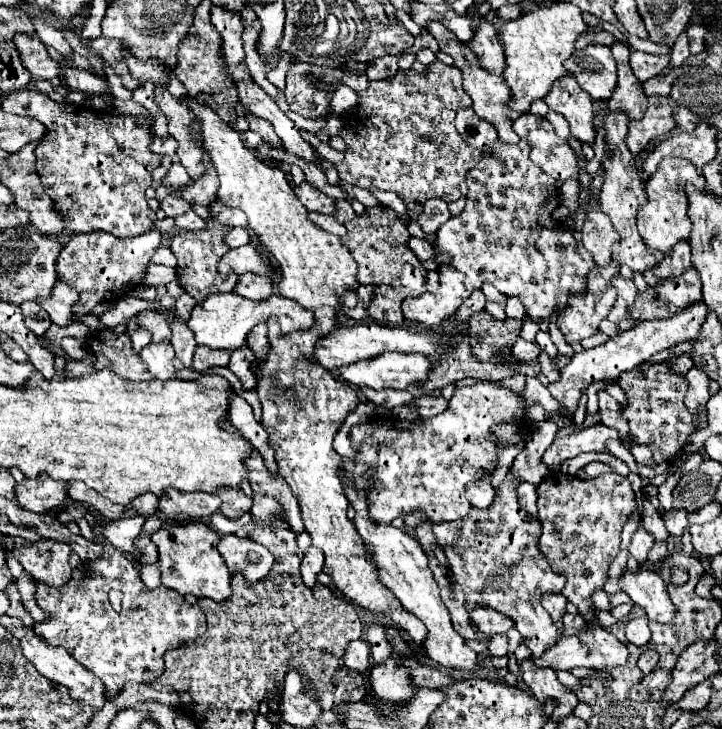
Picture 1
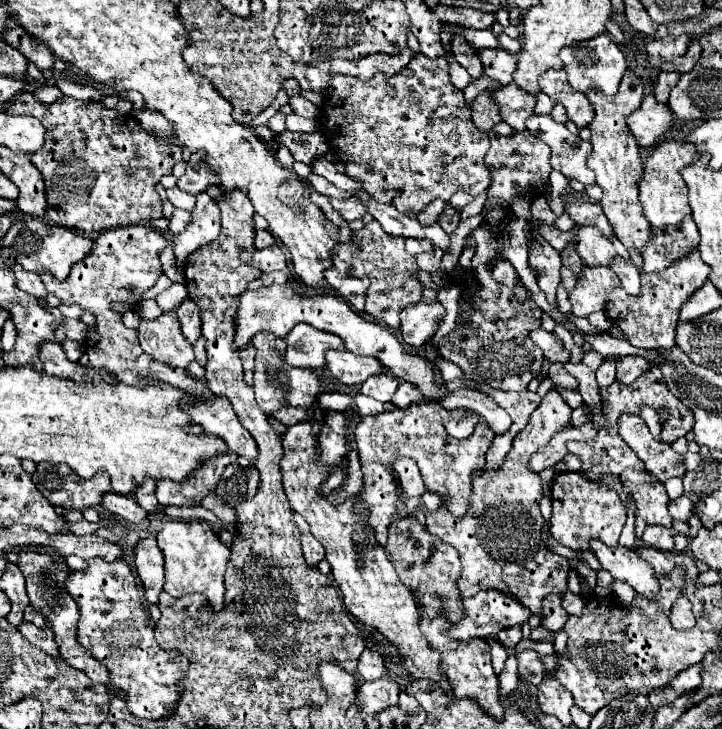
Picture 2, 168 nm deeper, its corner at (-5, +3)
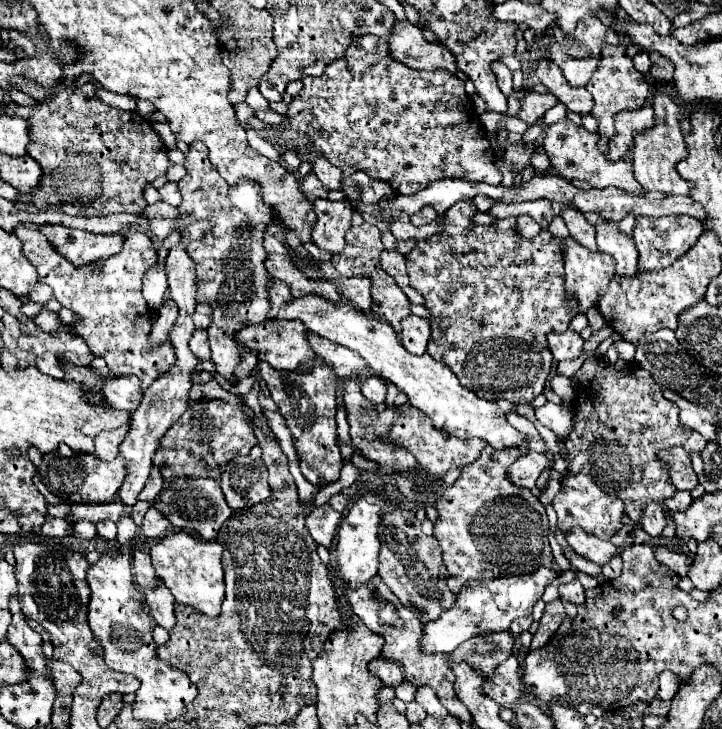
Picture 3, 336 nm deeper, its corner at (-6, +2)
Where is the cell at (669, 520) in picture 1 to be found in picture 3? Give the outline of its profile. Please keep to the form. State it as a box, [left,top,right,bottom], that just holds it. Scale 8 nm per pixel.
[664,492,692,512]

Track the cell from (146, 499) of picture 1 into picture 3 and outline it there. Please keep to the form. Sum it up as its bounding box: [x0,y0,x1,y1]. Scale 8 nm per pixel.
[138,466,162,504]

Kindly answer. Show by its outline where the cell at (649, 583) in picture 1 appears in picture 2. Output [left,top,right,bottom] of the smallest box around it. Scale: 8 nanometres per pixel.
[589,539,659,599]

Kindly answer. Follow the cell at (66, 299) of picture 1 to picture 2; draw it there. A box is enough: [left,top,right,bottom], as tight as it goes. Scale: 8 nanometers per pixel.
[11,265,47,299]

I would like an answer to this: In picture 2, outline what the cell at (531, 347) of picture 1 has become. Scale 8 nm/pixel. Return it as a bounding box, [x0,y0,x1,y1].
[531,329,569,363]

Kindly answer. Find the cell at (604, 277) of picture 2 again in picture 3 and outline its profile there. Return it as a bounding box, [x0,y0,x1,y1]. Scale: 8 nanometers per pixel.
[564,238,614,314]

